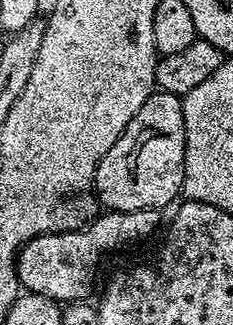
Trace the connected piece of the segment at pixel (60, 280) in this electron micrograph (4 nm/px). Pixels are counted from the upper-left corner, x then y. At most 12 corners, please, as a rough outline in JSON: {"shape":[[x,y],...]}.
{"shape":[[107,211],[23,244],[20,284],[83,301],[106,251],[155,231],[160,212]]}

